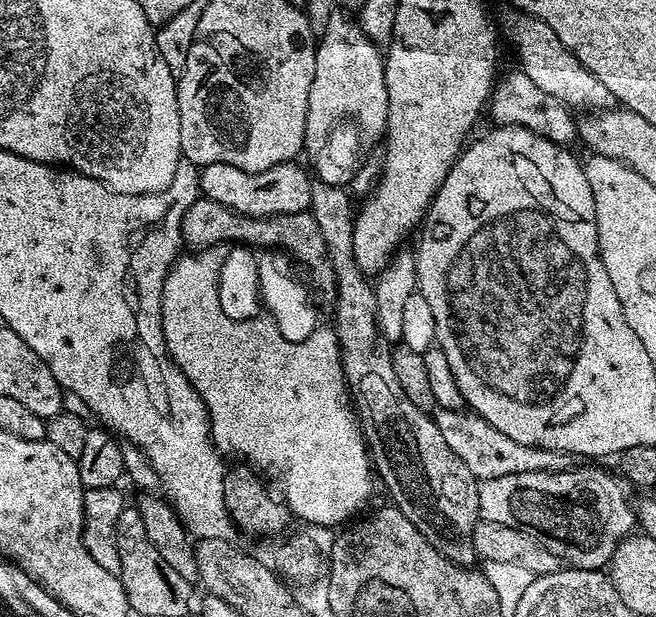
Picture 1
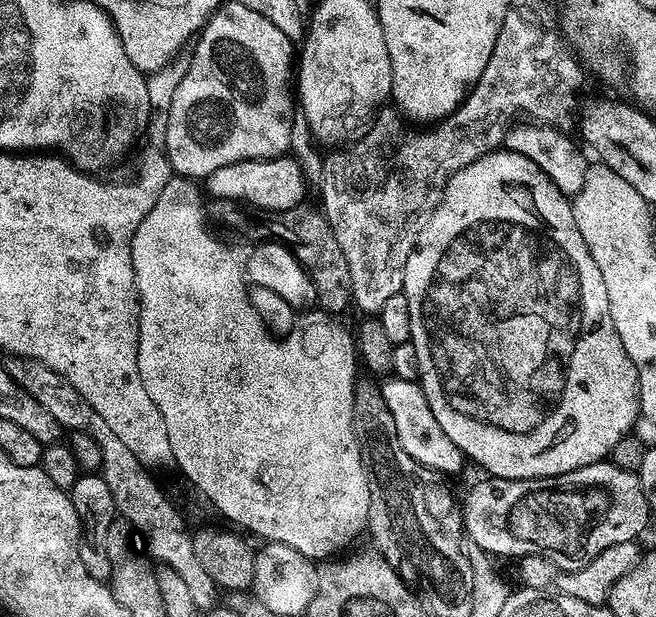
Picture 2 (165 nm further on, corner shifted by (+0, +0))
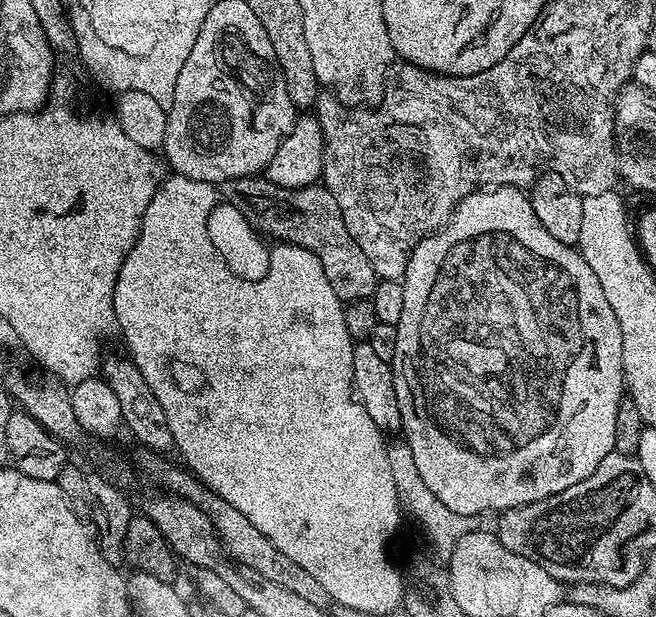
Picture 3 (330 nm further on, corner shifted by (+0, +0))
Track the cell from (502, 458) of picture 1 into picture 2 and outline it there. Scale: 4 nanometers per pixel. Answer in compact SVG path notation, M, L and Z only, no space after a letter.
M392 379L396 380L379 381L378 387L380 396L386 404L386 410L390 410L390 418L394 418L394 430L398 430L398 442L402 442L402 448L422 466L433 468L434 471L443 474L462 471L464 464L466 465L465 453L460 452L450 442L450 438L446 438L446 430L438 426L434 410L430 410L426 394L420 389L419 383L415 379Z

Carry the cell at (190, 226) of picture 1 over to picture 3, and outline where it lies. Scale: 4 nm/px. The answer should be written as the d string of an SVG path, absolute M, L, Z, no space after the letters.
M255 175L227 180L219 185L218 192L231 211L243 214L257 229L273 228L277 241L310 250L310 254L322 262L322 270L340 301L351 302L371 297L378 283L376 271L374 266L370 266L370 258L362 254L362 246L350 238L342 210L338 210L338 198L334 198L328 188L319 183L305 188L279 188L267 178Z

